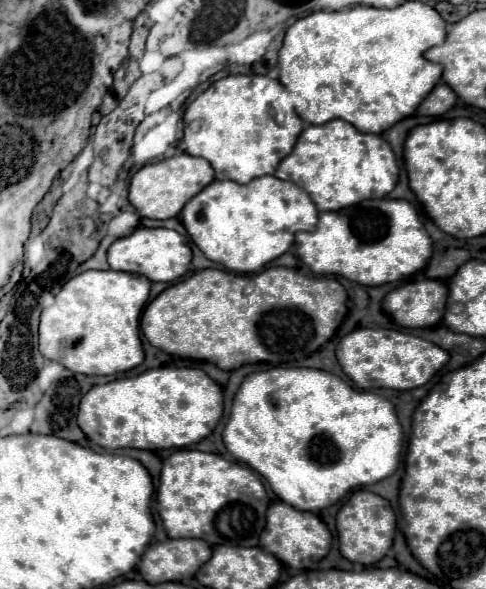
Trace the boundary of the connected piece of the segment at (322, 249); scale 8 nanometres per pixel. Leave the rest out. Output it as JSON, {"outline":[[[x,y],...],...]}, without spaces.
{"outline":[[[367,199],[341,211],[319,213],[315,231],[297,233],[299,259],[317,275],[341,275],[361,285],[385,285],[421,271],[431,257],[431,237],[405,199]]]}

